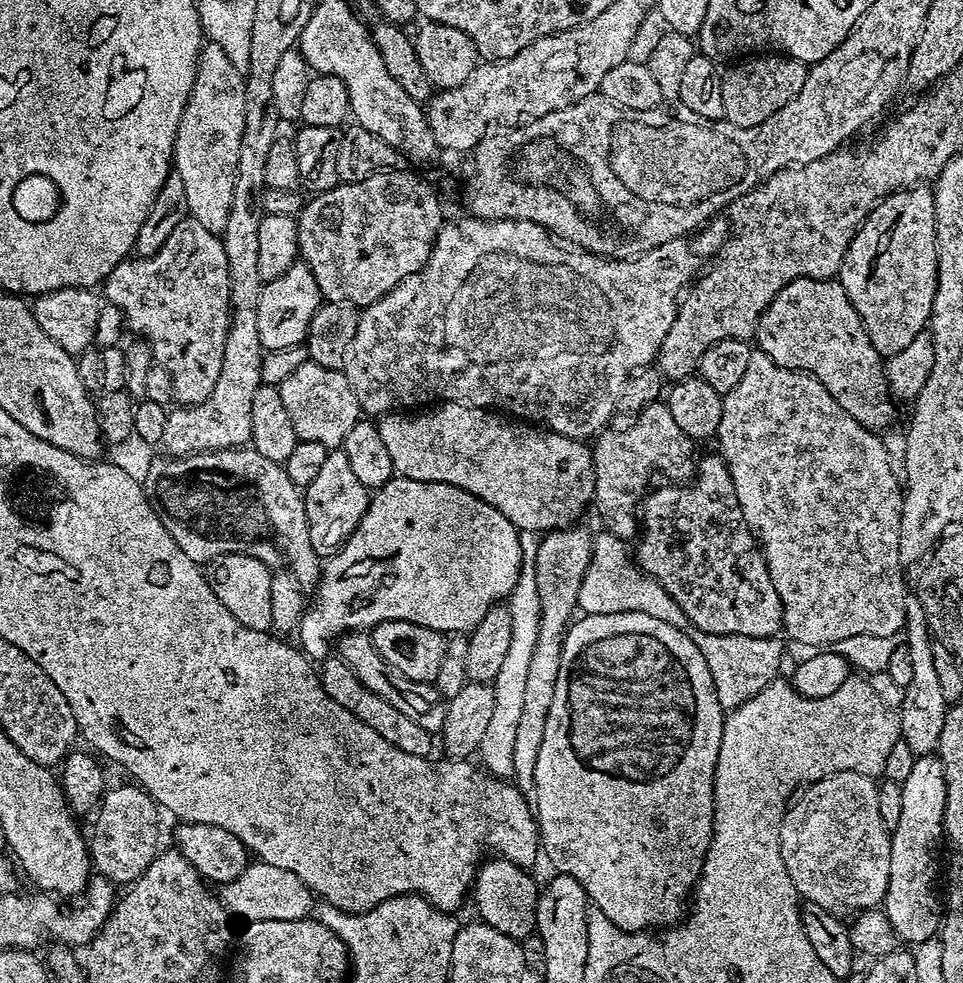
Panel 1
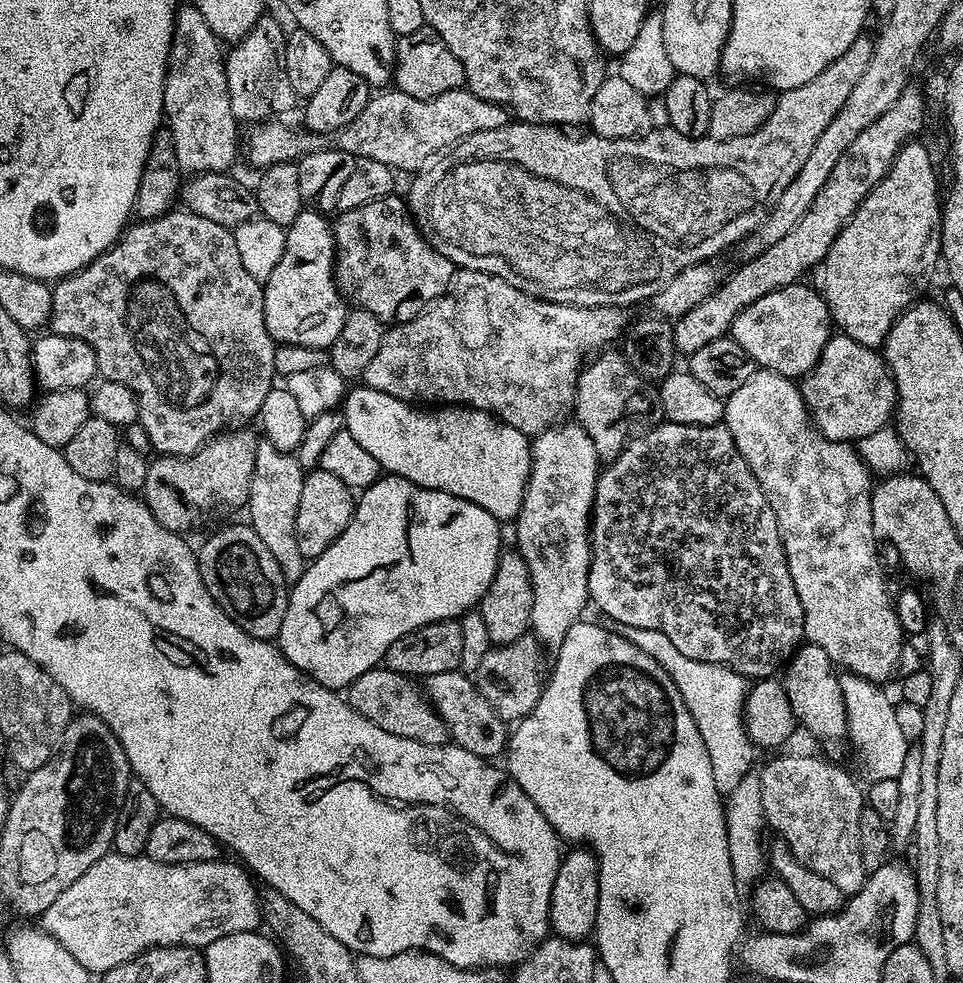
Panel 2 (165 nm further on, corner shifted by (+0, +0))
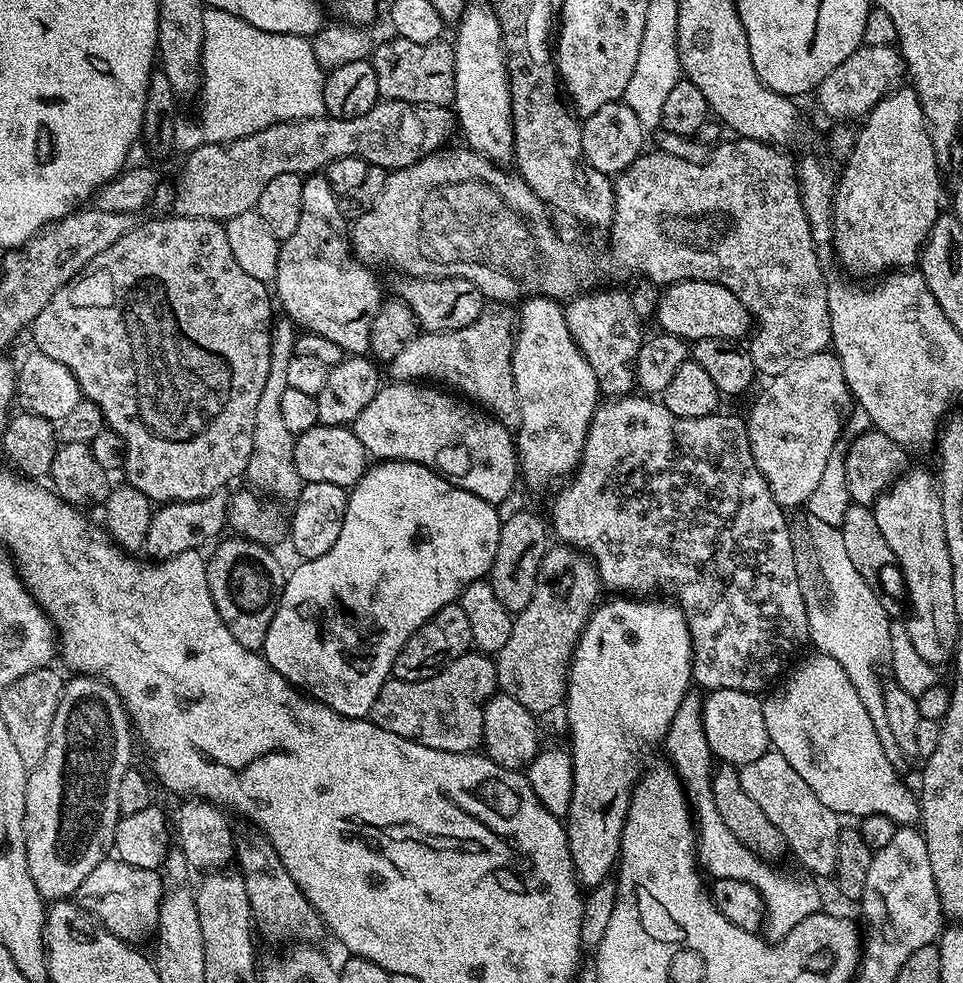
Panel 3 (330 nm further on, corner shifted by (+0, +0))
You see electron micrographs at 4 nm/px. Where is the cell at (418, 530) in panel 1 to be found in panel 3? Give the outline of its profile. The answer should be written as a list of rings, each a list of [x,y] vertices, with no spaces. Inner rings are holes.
[[[382,460],[373,463],[364,473],[364,477],[348,492],[346,518],[342,534],[338,534],[338,542],[334,542],[334,546],[330,546],[330,550],[326,550],[322,558],[297,563],[297,568],[293,572],[291,569],[290,575],[285,579],[284,593],[274,614],[274,622],[270,622],[270,630],[266,630],[266,642],[262,649],[264,659],[273,670],[282,674],[282,678],[286,678],[289,684],[303,690],[311,699],[329,704],[338,714],[348,716],[351,720],[365,719],[372,711],[374,698],[378,698],[378,690],[382,690],[384,683],[392,676],[394,658],[398,658],[398,650],[406,646],[406,638],[410,638],[410,634],[414,634],[418,626],[438,614],[438,610],[448,604],[457,603],[466,586],[470,586],[470,582],[483,580],[491,573],[494,554],[498,550],[500,525],[496,505],[454,486],[433,468],[405,460]]]

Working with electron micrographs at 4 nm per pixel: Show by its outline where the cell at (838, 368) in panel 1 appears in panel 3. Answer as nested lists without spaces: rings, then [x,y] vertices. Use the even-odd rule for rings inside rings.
[[[679,280],[677,284],[667,285],[663,289],[654,320],[660,323],[658,326],[660,332],[680,336],[686,342],[706,338],[740,342],[750,332],[750,317],[746,306],[742,306],[742,302],[738,302],[738,298],[733,292],[726,290],[726,286],[709,280]]]

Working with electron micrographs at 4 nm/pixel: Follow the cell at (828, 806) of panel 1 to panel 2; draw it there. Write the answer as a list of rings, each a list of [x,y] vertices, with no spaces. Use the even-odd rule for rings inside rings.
[[[776,756],[764,769],[759,769],[758,775],[760,778],[760,789],[762,790],[762,810],[764,811],[764,819],[767,827],[769,829],[773,828],[773,830],[777,832],[776,836],[793,852],[794,858],[796,858],[802,866],[806,866],[814,873],[822,875],[827,881],[834,882],[834,885],[838,886],[838,890],[845,894],[857,892],[857,890],[863,886],[866,879],[866,871],[863,868],[862,855],[859,850],[858,836],[858,818],[861,817],[862,810],[866,805],[866,796],[862,788],[856,785],[855,778],[844,769],[831,764],[830,761],[819,760],[816,756]]]

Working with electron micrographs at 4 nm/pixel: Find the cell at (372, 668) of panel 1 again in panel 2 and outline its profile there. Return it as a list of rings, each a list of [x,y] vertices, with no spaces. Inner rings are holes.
[[[459,670],[443,672],[442,674],[430,674],[423,677],[422,691],[428,698],[428,703],[436,709],[436,712],[446,722],[450,733],[451,743],[462,750],[470,750],[470,754],[485,758],[496,758],[505,751],[509,729],[505,720],[500,717],[490,706],[490,702],[476,689],[473,677],[467,672]]]

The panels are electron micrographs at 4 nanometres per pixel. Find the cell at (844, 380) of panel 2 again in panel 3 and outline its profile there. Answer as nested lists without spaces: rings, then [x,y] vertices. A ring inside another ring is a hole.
[[[825,350],[810,354],[810,358],[800,358],[794,366],[782,370],[782,374],[767,381],[768,389],[756,400],[756,405],[746,415],[748,441],[754,462],[766,478],[774,498],[781,508],[791,510],[807,505],[811,494],[821,480],[826,460],[840,439],[840,427],[844,424],[844,415],[848,407],[853,407],[852,393],[848,390],[846,374],[842,374],[842,362],[835,351]]]

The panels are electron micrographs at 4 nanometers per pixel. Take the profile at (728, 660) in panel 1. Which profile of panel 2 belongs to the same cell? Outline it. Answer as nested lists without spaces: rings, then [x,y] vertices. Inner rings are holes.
[[[638,628],[635,629],[634,639],[642,651],[650,654],[650,658],[659,662],[672,676],[682,694],[682,702],[686,702],[686,710],[690,710],[690,718],[694,718],[694,726],[698,726],[698,734],[702,734],[702,742],[706,742],[710,770],[714,770],[714,786],[718,786],[721,794],[731,792],[743,776],[753,771],[754,745],[744,728],[744,700],[748,697],[749,681],[721,664],[686,658],[686,654],[677,650],[662,630]]]

